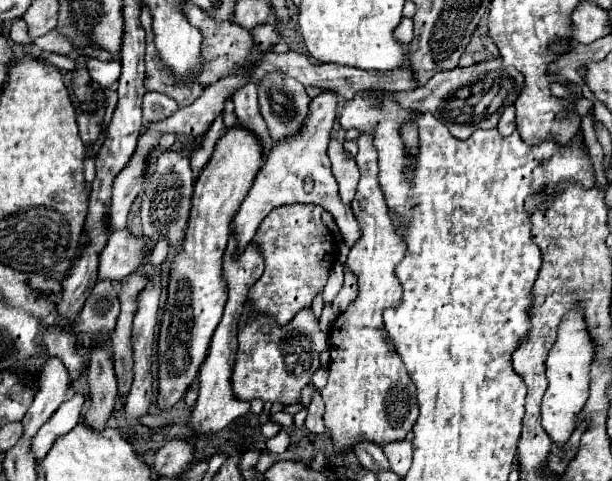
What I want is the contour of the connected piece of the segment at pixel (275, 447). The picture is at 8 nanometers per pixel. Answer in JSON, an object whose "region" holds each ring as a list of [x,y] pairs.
{"region":[[[281,429],[275,437],[267,439],[265,445],[267,445],[267,451],[271,451],[271,453],[283,453],[289,447],[289,433],[285,429]]]}

